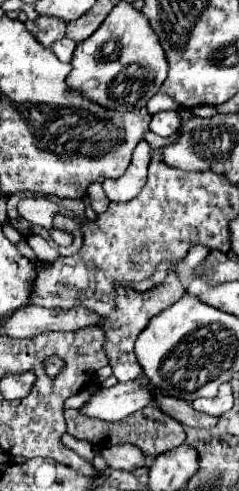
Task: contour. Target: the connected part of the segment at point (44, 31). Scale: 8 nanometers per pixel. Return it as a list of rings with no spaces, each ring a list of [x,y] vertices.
[[[40,16],[36,20],[26,20],[26,28],[46,48],[52,48],[56,40],[62,40],[66,36],[66,24],[62,24],[60,20],[50,20],[46,16]]]

